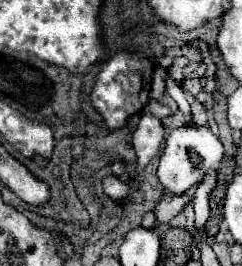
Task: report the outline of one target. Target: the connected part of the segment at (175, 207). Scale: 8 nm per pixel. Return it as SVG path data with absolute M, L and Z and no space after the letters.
M170 195L170 197L164 197L158 205L156 205L156 217L158 217L158 223L154 229L158 229L162 223L168 223L172 217L176 217L188 203L190 203L192 197L188 195Z

